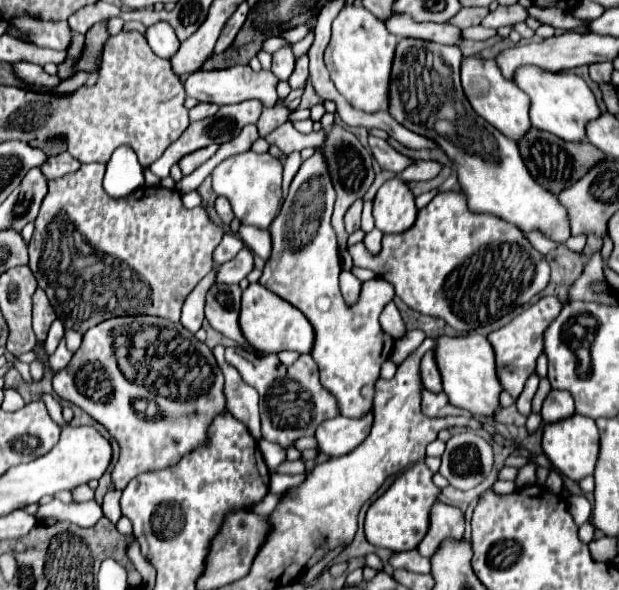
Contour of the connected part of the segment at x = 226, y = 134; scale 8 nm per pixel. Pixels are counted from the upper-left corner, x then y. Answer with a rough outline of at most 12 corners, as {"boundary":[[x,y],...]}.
{"boundary":[[263,104],[221,106],[191,122],[151,164],[161,180],[181,156],[235,138],[259,120]]}

